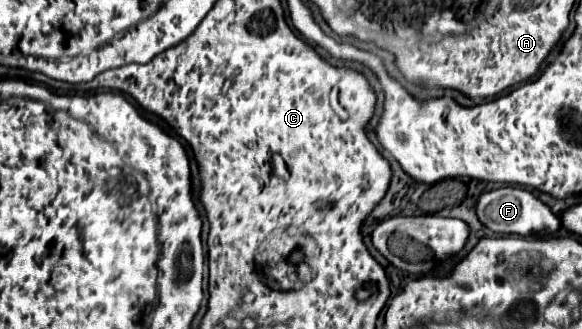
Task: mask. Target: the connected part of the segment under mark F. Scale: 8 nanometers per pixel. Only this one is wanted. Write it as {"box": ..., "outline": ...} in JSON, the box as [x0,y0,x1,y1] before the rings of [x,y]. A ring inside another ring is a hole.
{"box":[476,187,562,237],"outline":[[[500,187],[496,191],[484,193],[478,199],[476,215],[488,229],[492,229],[494,233],[502,233],[502,235],[526,237],[526,235],[534,233],[534,235],[544,237],[544,235],[556,233],[562,227],[560,219],[550,211],[548,205],[544,205],[538,197],[534,197],[530,191],[520,189],[520,187]]]}

